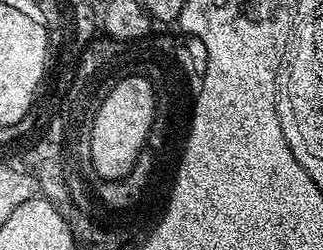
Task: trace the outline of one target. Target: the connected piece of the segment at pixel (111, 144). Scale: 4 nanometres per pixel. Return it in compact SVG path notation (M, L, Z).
M148 77L145 80L129 79L127 82L123 82L123 85L116 83L113 93L110 96L105 96L99 111L96 112L96 118L93 120L92 126L92 162L93 168L97 168L97 172L109 174L113 178L125 178L129 172L131 158L135 158L135 150L139 150L139 142L143 142L143 134L147 134L147 122L151 122L150 82L151 78Z

